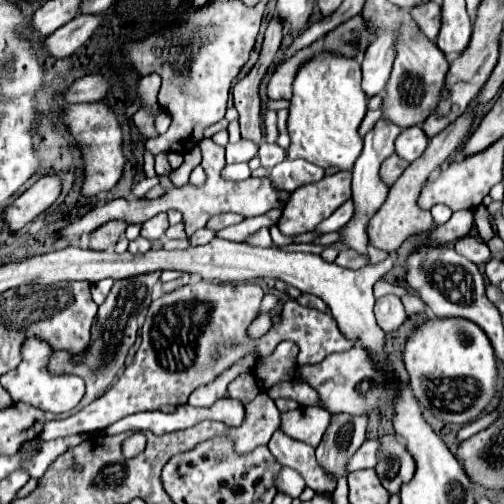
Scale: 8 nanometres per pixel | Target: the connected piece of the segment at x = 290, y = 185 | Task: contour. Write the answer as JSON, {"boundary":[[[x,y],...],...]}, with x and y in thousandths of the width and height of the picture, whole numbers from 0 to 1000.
{"boundary":[[[567,315],[560,323],[552,323],[540,339],[536,339],[536,359],[552,379],[567,379],[579,383],[583,375],[635,359],[643,351],[643,335],[635,335],[631,327],[619,327],[603,315]]]}

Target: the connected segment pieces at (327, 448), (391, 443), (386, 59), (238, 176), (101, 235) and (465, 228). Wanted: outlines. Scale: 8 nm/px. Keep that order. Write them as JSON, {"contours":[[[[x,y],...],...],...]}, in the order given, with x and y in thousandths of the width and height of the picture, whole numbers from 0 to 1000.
{"contours":[[[[687,819],[659,823],[659,839],[627,891],[631,923],[647,938],[667,950],[690,942],[687,923],[726,871],[726,835],[730,827],[706,827]]],[[[782,863],[758,867],[754,879],[758,879],[758,903],[746,938],[762,970],[786,982],[794,978],[798,962],[817,954],[817,942],[825,938],[825,919],[810,899],[810,891],[802,887],[802,879],[794,879]]],[[[762,62],[726,97],[718,121],[718,169],[730,192],[762,181],[786,117],[786,62]]],[[[468,323],[468,327],[448,327],[444,335],[444,351],[448,355],[460,355],[460,359],[480,359],[480,355],[492,355],[496,351],[496,331],[492,323]]],[[[214,438],[206,446],[198,446],[198,454],[179,462],[179,494],[198,494],[206,498],[210,490],[226,486],[234,478],[234,470],[250,458],[254,446],[246,446],[246,438]]],[[[905,419],[905,423],[897,423],[889,442],[881,442],[877,450],[865,450],[853,462],[849,482],[853,486],[881,486],[893,478],[909,478],[913,470],[929,466],[933,454],[937,454],[937,419]]]]}

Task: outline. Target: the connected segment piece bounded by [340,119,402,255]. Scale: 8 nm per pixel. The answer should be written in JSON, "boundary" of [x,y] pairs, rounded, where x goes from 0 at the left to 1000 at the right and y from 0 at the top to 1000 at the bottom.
{"boundary":[[[754,236],[722,272],[722,296],[714,304],[714,312],[706,315],[706,327],[698,335],[702,343],[702,355],[698,355],[698,395],[706,399],[706,423],[698,431],[698,438],[690,442],[687,458],[679,462],[679,482],[687,482],[694,494],[726,506],[726,486],[730,486],[730,466],[726,466],[726,446],[734,438],[734,431],[758,411],[758,403],[766,399],[766,387],[770,387],[770,371],[754,359],[754,347],[750,347],[750,335],[758,327],[758,319],[766,312],[774,312],[782,304],[782,280],[786,272],[798,264],[798,252],[790,252],[786,244],[778,240],[766,240],[766,236]]]}

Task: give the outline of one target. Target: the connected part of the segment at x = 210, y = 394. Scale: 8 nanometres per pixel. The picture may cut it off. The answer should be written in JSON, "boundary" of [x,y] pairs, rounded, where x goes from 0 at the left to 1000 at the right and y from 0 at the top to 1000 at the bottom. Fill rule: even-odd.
{"boundary":[[[480,716],[476,724],[464,724],[464,732],[456,732],[452,740],[440,740],[440,748],[433,748],[425,760],[405,764],[397,772],[389,772],[381,780],[381,788],[373,792],[373,804],[381,808],[421,808],[433,792],[448,788],[448,768],[460,752],[468,752],[476,740],[500,732],[500,716]]]}

